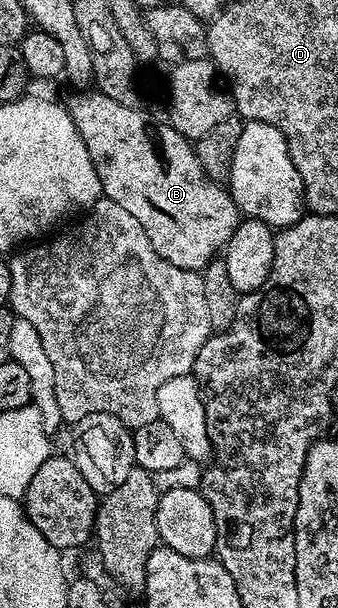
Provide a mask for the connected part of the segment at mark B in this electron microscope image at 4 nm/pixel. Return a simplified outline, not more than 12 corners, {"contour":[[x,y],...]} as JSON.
{"contour":[[96,89],[67,110],[104,198],[201,273],[239,212],[194,144]]}

